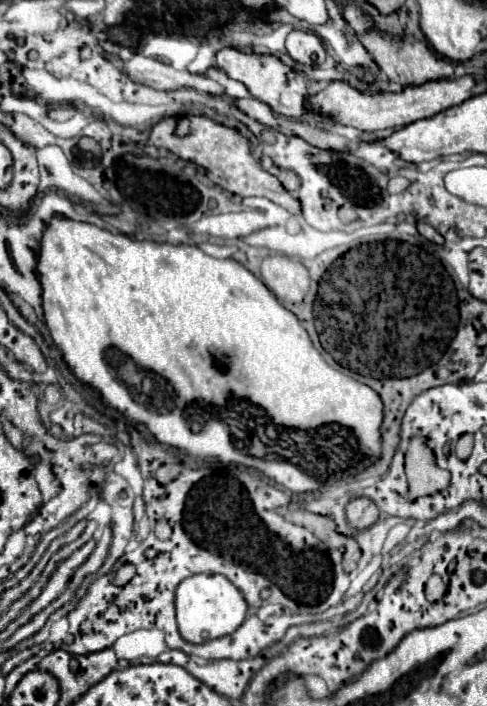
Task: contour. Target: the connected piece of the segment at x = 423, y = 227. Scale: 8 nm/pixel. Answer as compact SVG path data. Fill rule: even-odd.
M420 223L420 225L418 225L418 233L420 233L422 237L426 237L428 241L436 243L436 245L444 245L444 237L442 237L432 225L428 225L428 223Z

